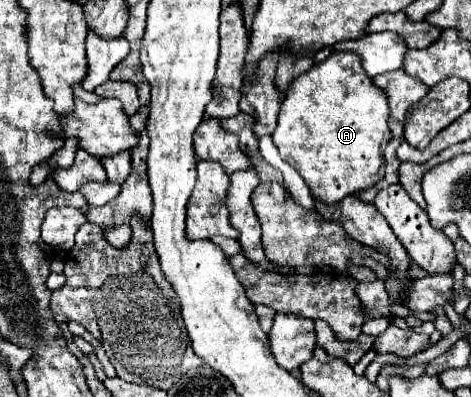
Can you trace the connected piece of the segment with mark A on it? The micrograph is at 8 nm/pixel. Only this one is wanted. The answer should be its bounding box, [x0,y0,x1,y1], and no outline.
[272,53,392,203]

